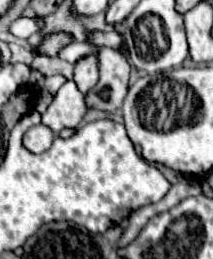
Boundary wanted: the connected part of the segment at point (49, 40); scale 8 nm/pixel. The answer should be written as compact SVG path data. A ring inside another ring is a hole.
M53 34L53 36L47 36L43 46L37 48L37 50L43 52L43 54L49 54L49 56L55 56L59 52L59 48L69 44L69 42L71 42L71 38L67 34Z

